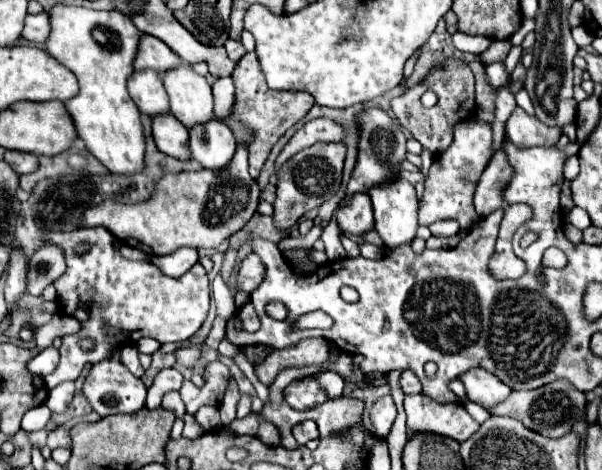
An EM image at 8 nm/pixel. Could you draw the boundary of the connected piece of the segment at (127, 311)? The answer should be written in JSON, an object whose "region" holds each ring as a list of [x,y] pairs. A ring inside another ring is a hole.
{"region":[[[102,227],[76,229],[70,233],[46,233],[42,241],[50,245],[58,245],[64,251],[66,271],[54,281],[54,287],[58,291],[58,305],[60,305],[60,313],[76,317],[82,325],[82,329],[76,335],[62,337],[60,363],[46,377],[48,389],[54,389],[64,381],[76,381],[84,365],[88,363],[94,365],[96,361],[108,359],[112,355],[112,349],[120,345],[120,341],[114,341],[114,337],[120,333],[140,331],[140,337],[152,337],[160,345],[172,341],[184,341],[190,339],[198,331],[198,327],[202,327],[208,315],[210,283],[200,263],[196,263],[182,277],[172,279],[168,275],[162,275],[160,269],[150,261],[124,259],[114,249],[114,237],[106,231],[102,233]],[[82,241],[90,245],[90,251],[84,257],[76,257],[74,247],[80,245]],[[68,303],[70,305],[76,303],[84,313],[82,311],[70,313]],[[82,337],[94,339],[98,343],[96,349],[88,353],[82,351],[78,347],[78,341]]]}

